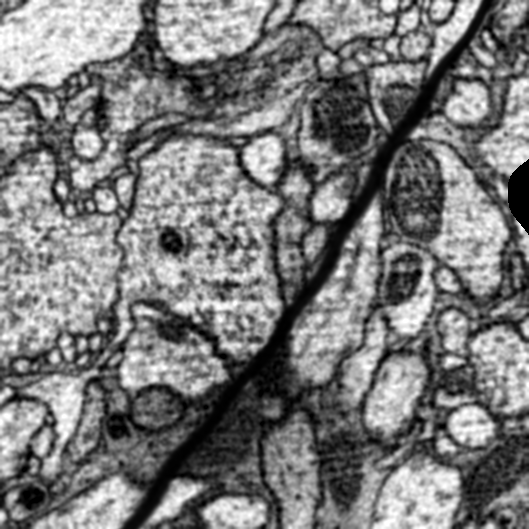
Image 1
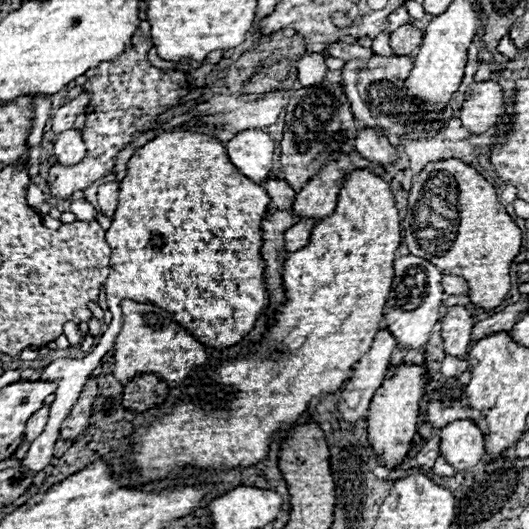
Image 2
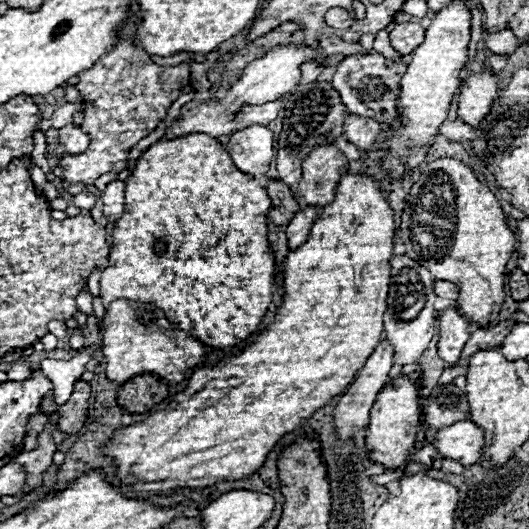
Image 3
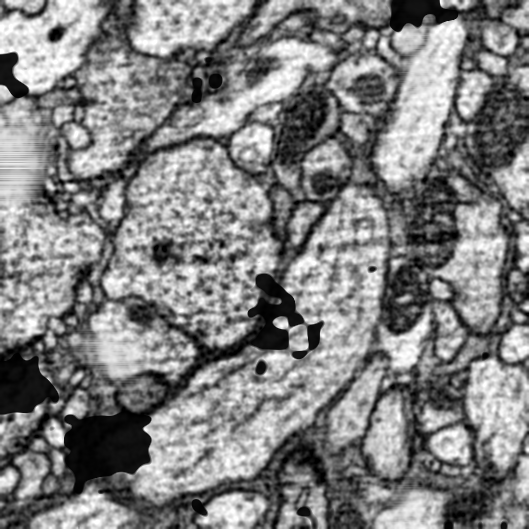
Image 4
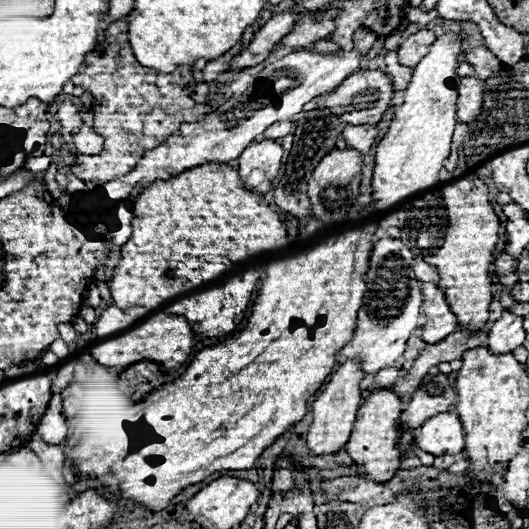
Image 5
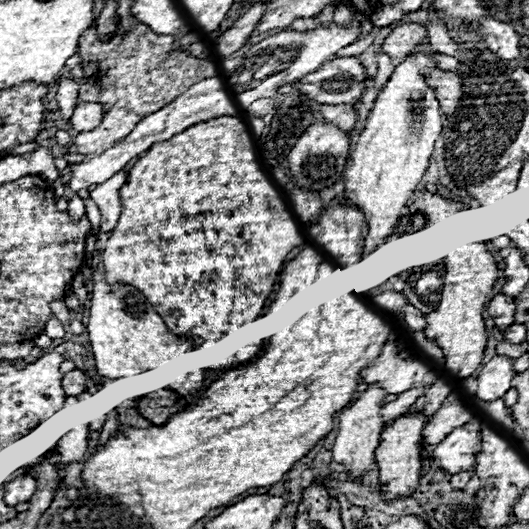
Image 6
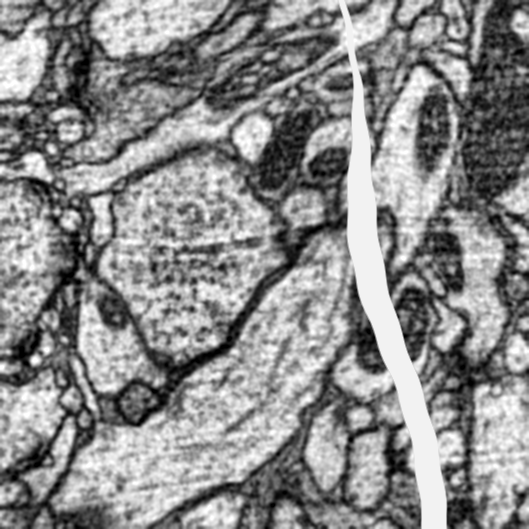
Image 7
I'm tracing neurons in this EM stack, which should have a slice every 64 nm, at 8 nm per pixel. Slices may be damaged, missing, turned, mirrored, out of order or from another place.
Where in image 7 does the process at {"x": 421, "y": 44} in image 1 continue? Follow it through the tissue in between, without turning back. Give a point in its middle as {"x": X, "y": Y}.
{"x": 426, "y": 31}

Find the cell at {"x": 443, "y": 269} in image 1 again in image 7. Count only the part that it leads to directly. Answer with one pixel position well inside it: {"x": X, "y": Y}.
{"x": 435, "y": 282}

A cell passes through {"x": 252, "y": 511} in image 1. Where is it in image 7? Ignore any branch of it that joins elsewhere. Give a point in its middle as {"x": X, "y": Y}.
{"x": 223, "y": 513}

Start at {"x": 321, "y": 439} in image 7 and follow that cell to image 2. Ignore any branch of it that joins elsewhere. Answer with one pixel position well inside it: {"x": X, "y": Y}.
{"x": 367, "y": 376}

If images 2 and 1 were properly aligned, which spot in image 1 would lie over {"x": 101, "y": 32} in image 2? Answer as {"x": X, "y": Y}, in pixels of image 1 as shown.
{"x": 99, "y": 34}

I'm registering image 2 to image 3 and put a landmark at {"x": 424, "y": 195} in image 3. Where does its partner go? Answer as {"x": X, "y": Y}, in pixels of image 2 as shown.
{"x": 427, "y": 199}

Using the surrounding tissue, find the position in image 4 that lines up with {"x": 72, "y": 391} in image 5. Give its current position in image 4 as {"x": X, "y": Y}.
{"x": 76, "y": 405}

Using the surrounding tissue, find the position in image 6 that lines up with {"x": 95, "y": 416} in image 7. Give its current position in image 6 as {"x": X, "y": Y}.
{"x": 113, "y": 416}

